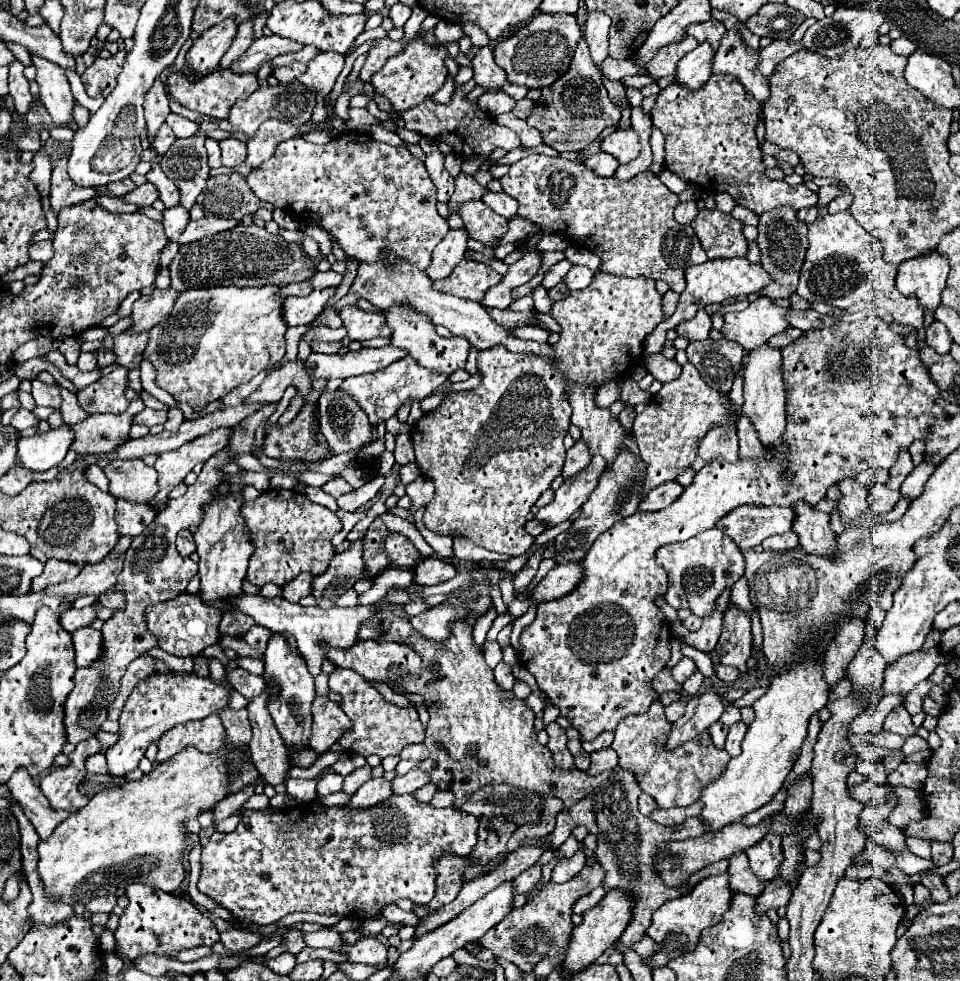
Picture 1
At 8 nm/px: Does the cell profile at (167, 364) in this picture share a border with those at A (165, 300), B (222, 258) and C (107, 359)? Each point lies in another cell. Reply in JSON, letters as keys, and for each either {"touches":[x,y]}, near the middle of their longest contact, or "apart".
{"A":{"touches":[166,314]},"B":{"touches":[231,285]},"C":"apart"}

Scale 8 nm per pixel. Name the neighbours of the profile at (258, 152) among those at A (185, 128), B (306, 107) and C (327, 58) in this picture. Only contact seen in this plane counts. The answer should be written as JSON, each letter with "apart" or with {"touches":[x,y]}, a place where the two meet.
{"A":"apart","B":{"touches":[276,119]},"C":{"touches":[312,124]}}

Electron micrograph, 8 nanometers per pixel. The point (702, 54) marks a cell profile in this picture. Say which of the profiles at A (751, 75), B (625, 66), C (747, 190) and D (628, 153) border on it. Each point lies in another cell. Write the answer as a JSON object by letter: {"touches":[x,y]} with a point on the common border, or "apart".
{"A":{"touches":[713,61]},"B":"apart","C":{"touches":[692,88]},"D":"apart"}

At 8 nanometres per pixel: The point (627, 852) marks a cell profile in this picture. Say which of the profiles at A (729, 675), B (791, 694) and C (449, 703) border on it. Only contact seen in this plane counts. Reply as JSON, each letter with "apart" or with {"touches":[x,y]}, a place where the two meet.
{"A":"apart","B":{"touches":[704,822]},"C":{"touches":[592,790]}}

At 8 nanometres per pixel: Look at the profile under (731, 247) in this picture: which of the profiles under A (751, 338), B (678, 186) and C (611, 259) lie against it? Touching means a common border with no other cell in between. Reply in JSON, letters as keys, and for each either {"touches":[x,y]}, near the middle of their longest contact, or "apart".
{"A":"apart","B":"apart","C":{"touches":[699,242]}}

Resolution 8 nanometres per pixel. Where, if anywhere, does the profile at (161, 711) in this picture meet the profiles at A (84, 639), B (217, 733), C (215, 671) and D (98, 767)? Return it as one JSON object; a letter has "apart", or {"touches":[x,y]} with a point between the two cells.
{"A":"apart","B":{"touches":[185,721]},"C":{"touches":[214,682]},"D":{"touches":[107,764]}}

